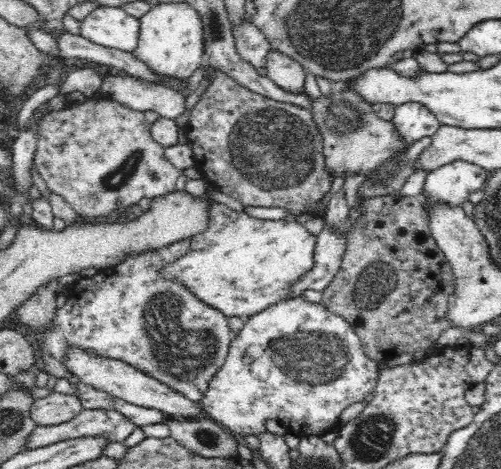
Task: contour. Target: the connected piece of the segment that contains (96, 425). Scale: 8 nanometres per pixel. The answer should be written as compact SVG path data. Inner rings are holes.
M113 408L81 410L71 421L54 426L37 426L23 443L23 450L31 451L60 441L86 437L105 438L111 443L125 445L136 425Z

